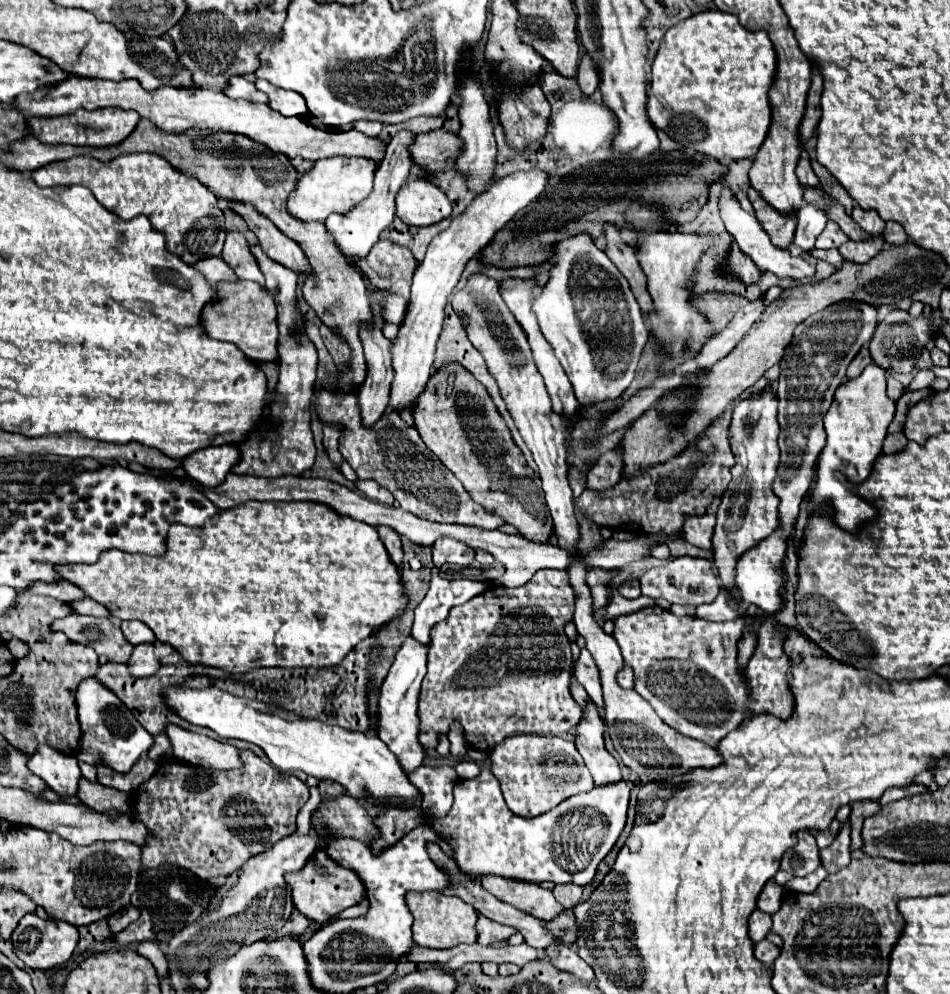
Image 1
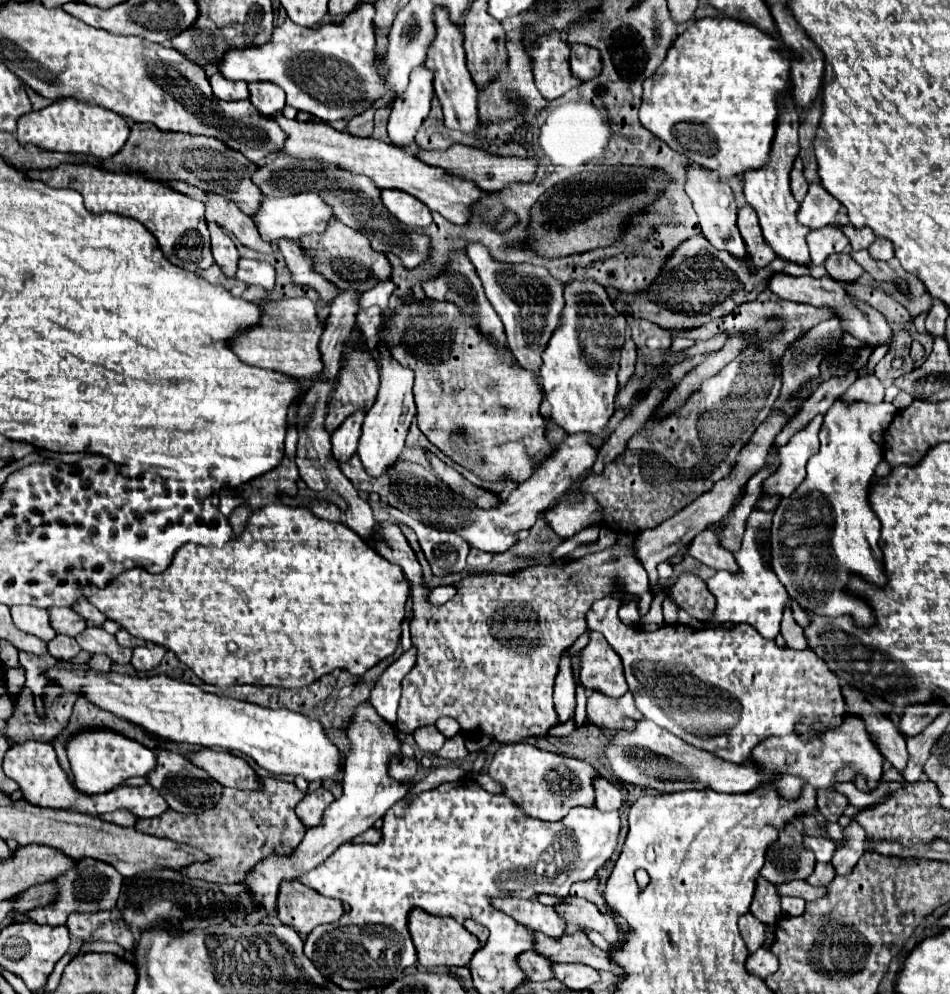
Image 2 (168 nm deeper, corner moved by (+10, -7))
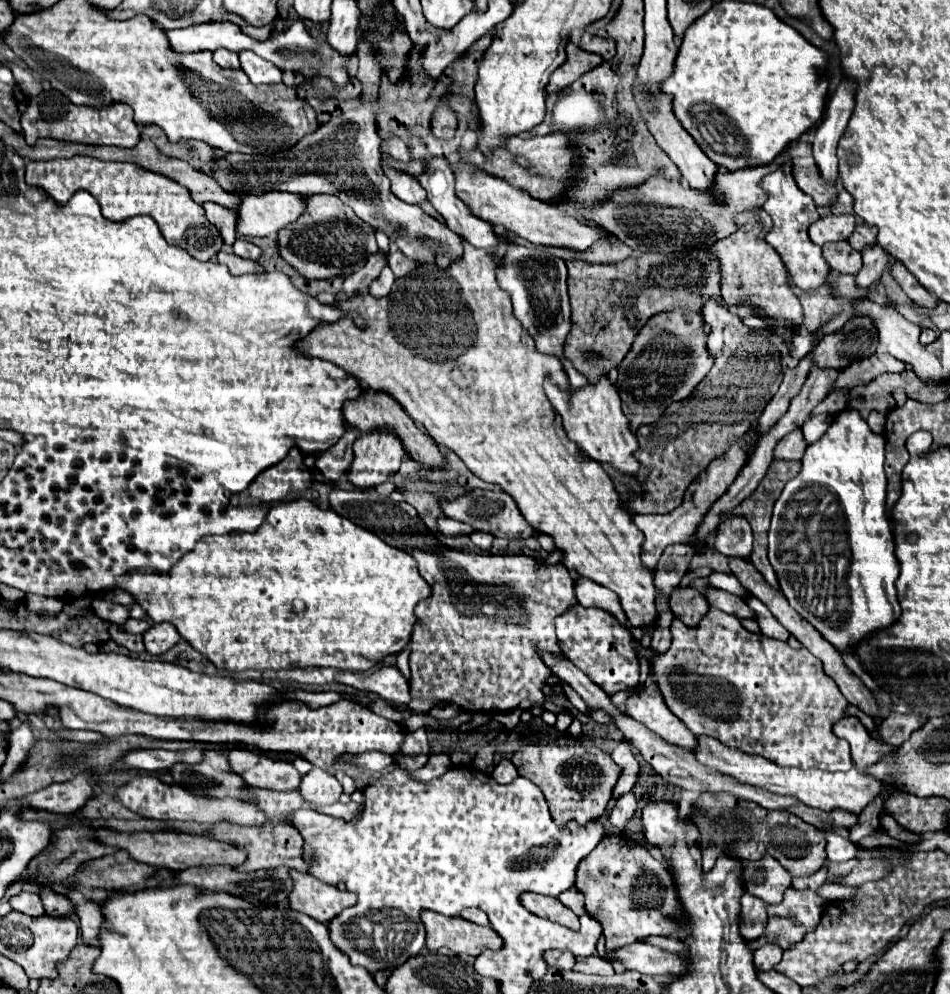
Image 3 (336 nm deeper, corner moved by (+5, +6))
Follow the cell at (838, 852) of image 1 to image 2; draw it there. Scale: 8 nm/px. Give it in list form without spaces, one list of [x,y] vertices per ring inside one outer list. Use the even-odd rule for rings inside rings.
[[[818,863],[814,873],[806,881],[814,887],[822,887],[822,885],[828,885],[832,879],[834,879],[834,869],[830,867],[830,863]]]

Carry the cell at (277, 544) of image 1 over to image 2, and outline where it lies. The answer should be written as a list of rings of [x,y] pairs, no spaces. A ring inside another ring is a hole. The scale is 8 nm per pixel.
[[[268,503],[264,509],[254,511],[250,515],[248,525],[242,535],[232,538],[222,548],[186,543],[186,547],[180,547],[180,551],[176,551],[174,561],[168,571],[164,571],[160,575],[152,575],[152,573],[140,571],[140,569],[124,571],[124,575],[116,577],[104,589],[84,587],[82,595],[92,605],[96,605],[108,619],[122,625],[122,629],[126,629],[130,635],[174,651],[176,657],[184,665],[188,665],[194,671],[194,675],[204,683],[210,683],[210,685],[216,685],[222,689],[230,687],[230,685],[246,685],[246,683],[256,685],[256,687],[270,685],[270,687],[284,687],[284,689],[300,689],[300,687],[306,687],[312,681],[320,679],[322,675],[332,673],[334,669],[344,669],[356,677],[362,677],[378,661],[390,657],[396,651],[398,641],[400,641],[402,621],[406,617],[406,601],[410,597],[410,585],[408,585],[400,565],[390,563],[384,557],[380,557],[376,551],[372,551],[372,547],[368,547],[364,543],[364,539],[358,533],[354,533],[350,527],[346,527],[342,523],[326,521],[326,519],[314,515],[306,507],[292,507],[286,503]]]

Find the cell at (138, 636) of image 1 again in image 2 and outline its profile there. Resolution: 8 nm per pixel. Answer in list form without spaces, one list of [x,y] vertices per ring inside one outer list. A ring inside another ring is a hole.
[[[120,629],[120,631],[116,633],[116,639],[118,639],[118,643],[124,645],[124,647],[140,647],[140,645],[146,645],[144,641],[128,635],[128,631],[124,631],[124,629]]]

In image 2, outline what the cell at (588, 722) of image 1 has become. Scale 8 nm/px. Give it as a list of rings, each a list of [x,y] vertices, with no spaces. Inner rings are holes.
[[[596,777],[596,807],[600,811],[614,811],[620,809],[622,803],[622,793],[604,777]]]

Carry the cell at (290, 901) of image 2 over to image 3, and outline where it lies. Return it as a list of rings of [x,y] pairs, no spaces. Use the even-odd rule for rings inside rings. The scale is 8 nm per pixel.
[[[291,870],[289,874],[293,878],[289,906],[323,924],[327,924],[331,918],[335,918],[343,908],[353,906],[357,902],[353,892],[327,886],[305,872]]]

